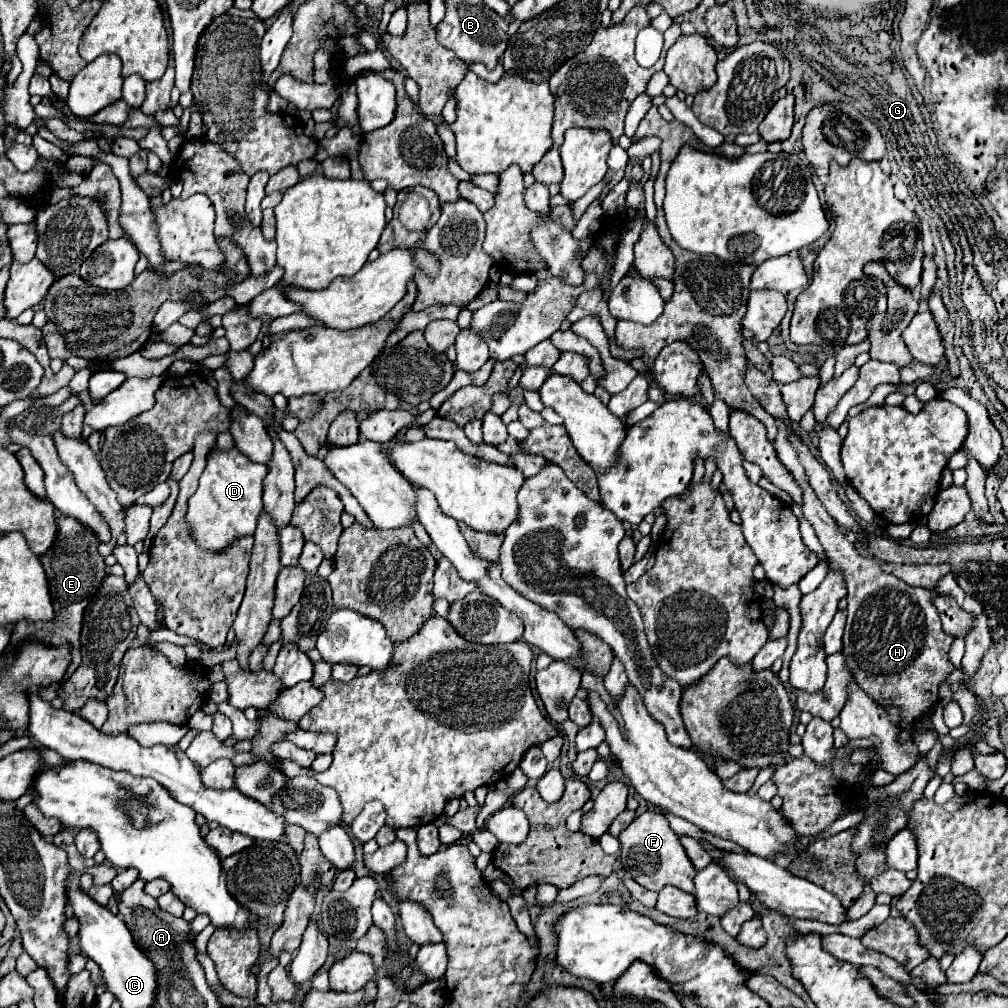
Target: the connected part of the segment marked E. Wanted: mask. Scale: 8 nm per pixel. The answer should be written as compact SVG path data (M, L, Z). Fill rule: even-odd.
M56 513L56 525L58 525L58 533L56 533L56 541L52 543L52 549L48 549L48 553L40 555L42 567L44 567L46 577L48 577L56 617L52 621L34 621L34 623L32 621L18 621L18 625L14 627L12 639L10 639L12 649L16 649L16 645L20 645L20 641L24 641L26 637L42 641L46 645L62 645L64 641L72 645L72 663L66 670L64 679L60 683L40 689L40 697L48 703L58 696L57 691L60 685L78 669L78 665L82 661L80 629L82 629L84 609L88 607L88 603L96 595L96 589L100 589L100 585L106 577L106 563L104 563L104 557L98 553L100 541L96 541L96 535L92 533L92 529L88 529L86 525L80 525L80 521L76 521L74 517L59 513Z

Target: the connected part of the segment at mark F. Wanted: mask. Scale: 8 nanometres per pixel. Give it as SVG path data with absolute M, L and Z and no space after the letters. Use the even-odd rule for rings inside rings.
M646 811L638 815L620 835L620 863L626 869L626 873L640 883L642 887L650 891L660 891L664 885L680 887L686 893L694 891L694 875L696 869L692 861L688 861L688 855L684 847L680 845L678 835L670 829L666 817L656 811Z

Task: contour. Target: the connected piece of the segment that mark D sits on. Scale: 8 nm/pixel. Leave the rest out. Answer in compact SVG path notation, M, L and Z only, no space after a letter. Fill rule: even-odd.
M236 447L230 451L210 451L200 485L188 501L186 515L192 537L200 547L222 551L236 539L254 533L262 511L262 479L266 473L268 467L264 463L250 461Z

